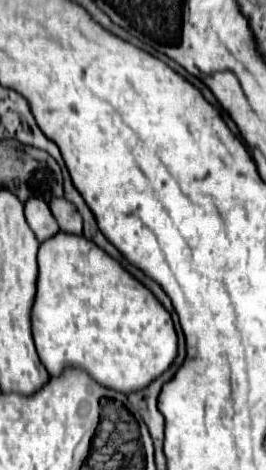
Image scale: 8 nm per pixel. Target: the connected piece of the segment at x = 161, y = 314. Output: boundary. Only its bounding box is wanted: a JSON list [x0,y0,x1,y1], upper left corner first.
[32,231,176,393]

